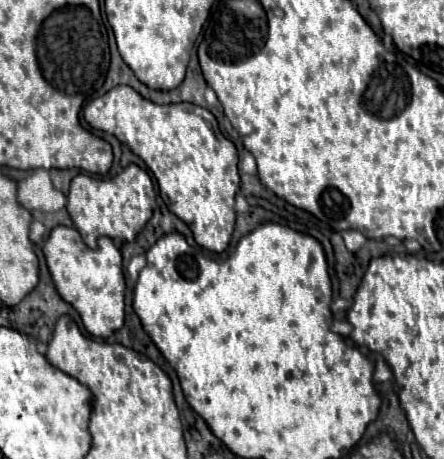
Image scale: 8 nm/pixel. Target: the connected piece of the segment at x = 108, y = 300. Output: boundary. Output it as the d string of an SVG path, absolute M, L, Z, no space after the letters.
M56 226L50 232L42 252L60 298L74 306L88 334L96 338L108 338L122 328L126 286L124 286L124 272L122 272L122 256L110 238L100 238L98 250L90 250L82 242L76 228Z

